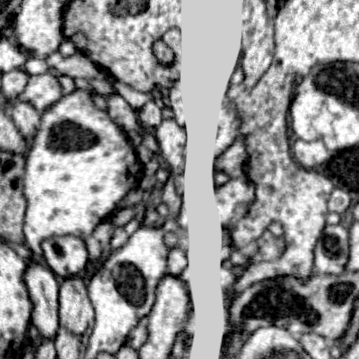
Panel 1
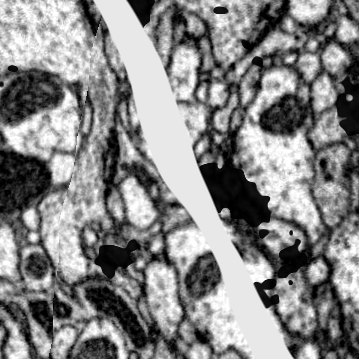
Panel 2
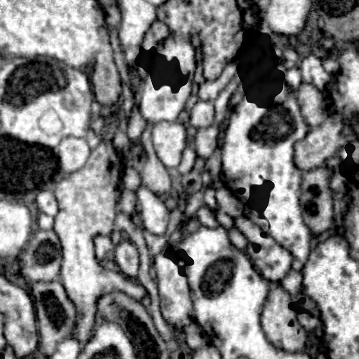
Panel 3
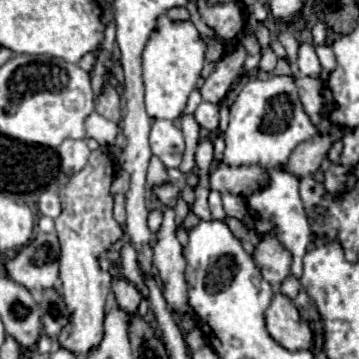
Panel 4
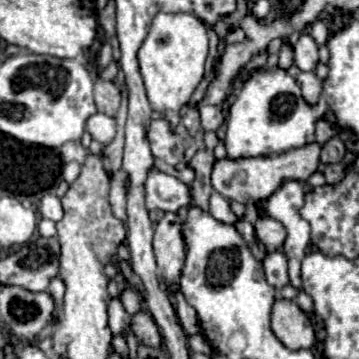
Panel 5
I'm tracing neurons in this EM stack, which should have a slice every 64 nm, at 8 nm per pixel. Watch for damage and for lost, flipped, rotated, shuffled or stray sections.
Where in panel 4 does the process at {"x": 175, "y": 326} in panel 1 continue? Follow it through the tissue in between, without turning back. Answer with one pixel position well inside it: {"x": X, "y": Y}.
{"x": 170, "y": 259}

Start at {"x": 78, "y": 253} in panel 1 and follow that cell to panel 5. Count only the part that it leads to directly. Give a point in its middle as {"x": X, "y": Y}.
{"x": 276, "y": 265}

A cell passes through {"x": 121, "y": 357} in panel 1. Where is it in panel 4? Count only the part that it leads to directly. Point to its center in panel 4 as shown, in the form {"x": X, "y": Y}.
{"x": 207, "y": 358}

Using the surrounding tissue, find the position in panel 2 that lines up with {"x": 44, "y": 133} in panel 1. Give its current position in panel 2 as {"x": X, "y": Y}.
{"x": 302, "y": 117}

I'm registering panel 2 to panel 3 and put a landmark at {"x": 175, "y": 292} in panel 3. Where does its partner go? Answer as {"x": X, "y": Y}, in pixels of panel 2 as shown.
{"x": 164, "y": 287}

